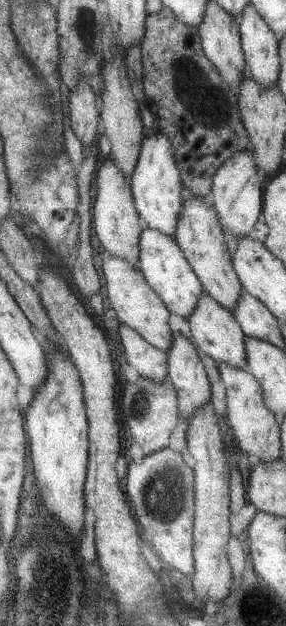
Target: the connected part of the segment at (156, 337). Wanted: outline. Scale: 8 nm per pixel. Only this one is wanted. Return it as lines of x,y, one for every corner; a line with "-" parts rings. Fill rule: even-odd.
105,254
103,274
107,281
108,297
120,323
139,332
143,340
150,342
155,348
168,353
173,342
173,332
168,324
170,312
161,297
147,285
144,275
129,262

